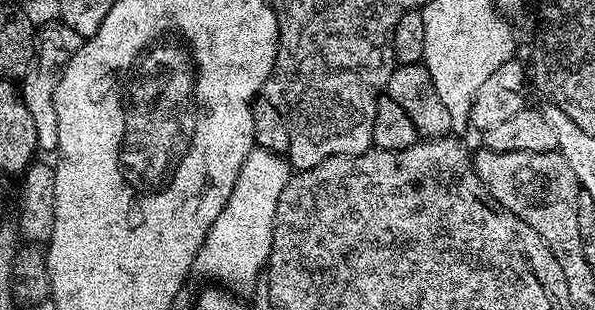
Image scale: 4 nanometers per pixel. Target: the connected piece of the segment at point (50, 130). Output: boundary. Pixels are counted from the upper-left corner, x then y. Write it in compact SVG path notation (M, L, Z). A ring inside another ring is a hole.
M60 22L43 24L37 28L37 49L33 55L33 64L27 70L27 74L19 81L21 100L27 106L32 121L35 122L35 138L38 149L42 153L56 153L59 142L59 118L55 118L55 90L59 86L59 78L71 62L71 58L79 50L83 37L75 34L71 26Z

